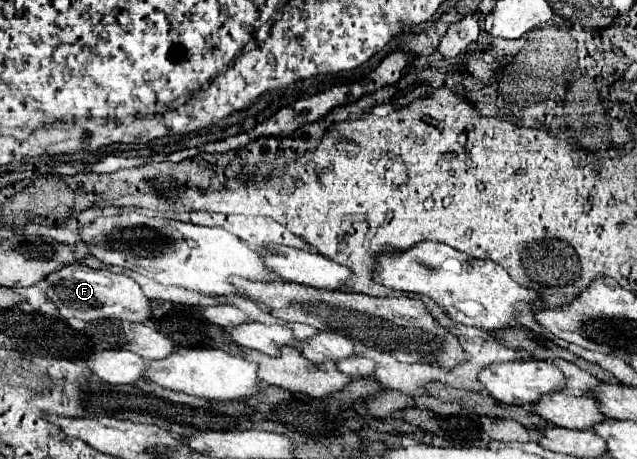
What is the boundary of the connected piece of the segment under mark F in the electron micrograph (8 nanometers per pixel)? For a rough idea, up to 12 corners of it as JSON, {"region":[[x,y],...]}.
{"region":[[67,264],[39,286],[63,318],[143,322],[125,274]]}

